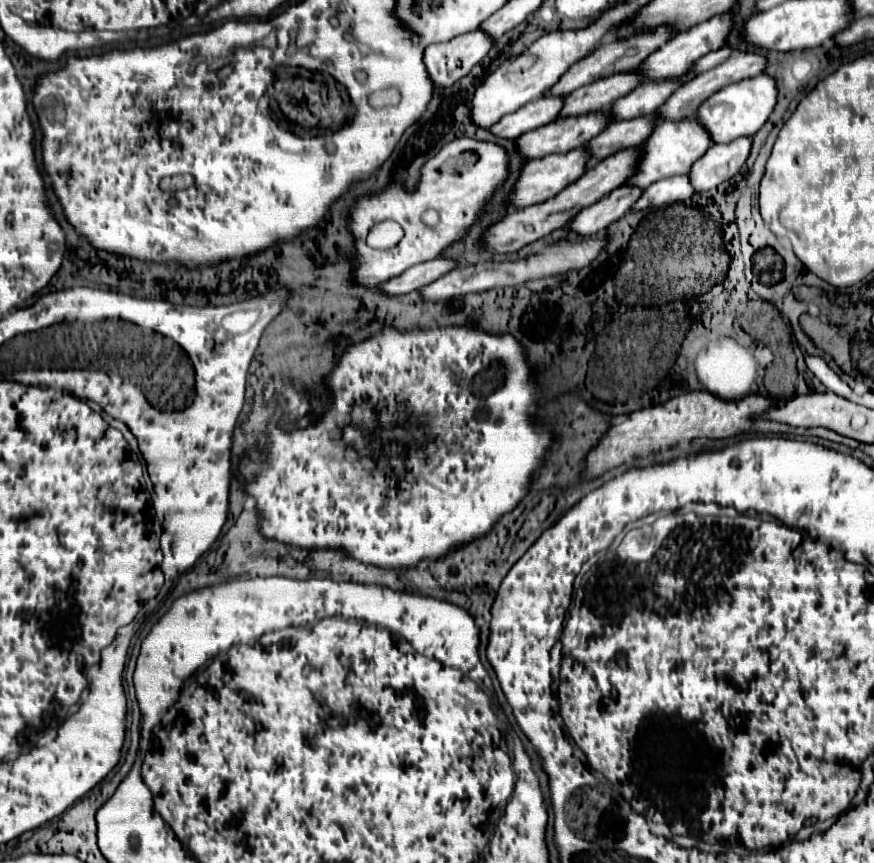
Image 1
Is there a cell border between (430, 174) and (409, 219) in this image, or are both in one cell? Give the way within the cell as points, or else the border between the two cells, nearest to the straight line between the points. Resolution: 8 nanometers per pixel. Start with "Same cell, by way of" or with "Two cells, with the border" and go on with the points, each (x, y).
Same cell, by way of (428, 197)

